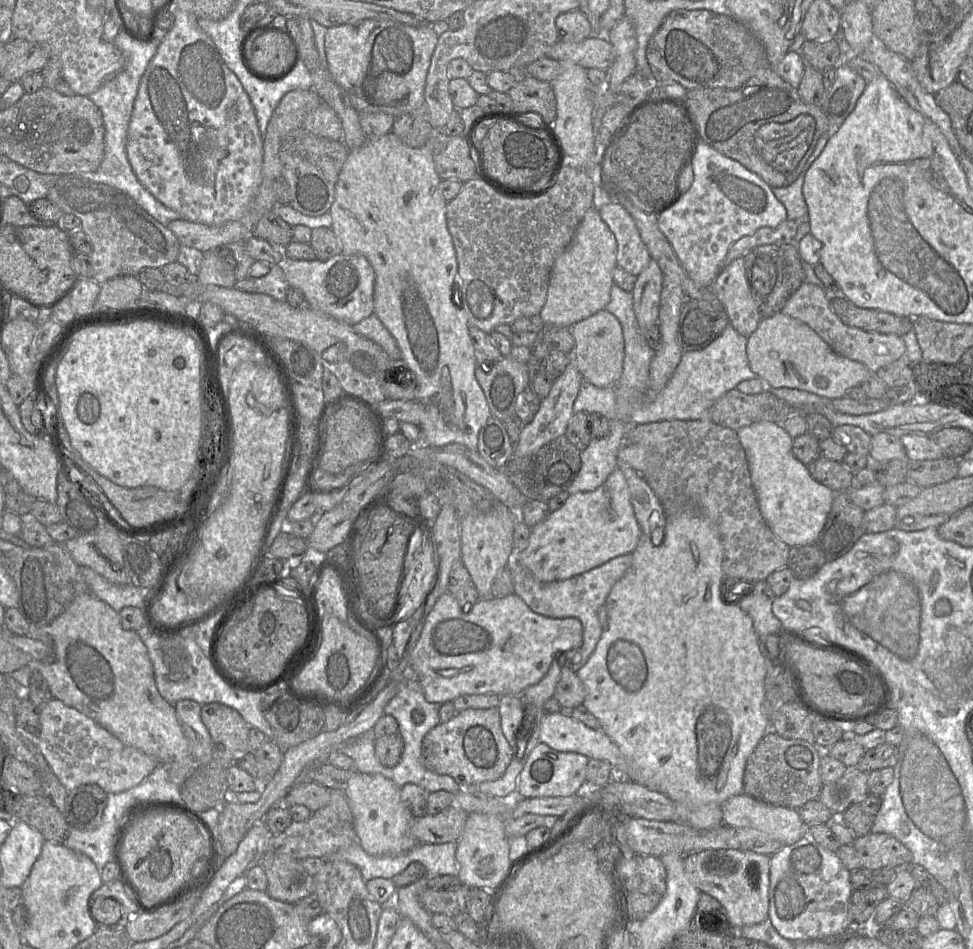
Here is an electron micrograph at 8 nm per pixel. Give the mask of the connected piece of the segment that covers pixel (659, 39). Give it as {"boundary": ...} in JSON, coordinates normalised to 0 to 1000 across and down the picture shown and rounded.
{"boundary":[[[697,9],[689,13],[668,41],[665,64],[676,87],[698,87],[706,95],[741,92],[756,94],[776,77],[791,70],[777,37],[752,17],[730,11]]]}

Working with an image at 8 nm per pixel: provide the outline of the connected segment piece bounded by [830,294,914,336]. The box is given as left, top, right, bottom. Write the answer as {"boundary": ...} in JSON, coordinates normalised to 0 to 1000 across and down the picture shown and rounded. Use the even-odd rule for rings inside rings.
{"boundary":[[[864,310],[853,311],[855,328],[871,344],[922,354],[928,354],[938,348],[938,334],[927,334],[909,328],[884,325]]]}

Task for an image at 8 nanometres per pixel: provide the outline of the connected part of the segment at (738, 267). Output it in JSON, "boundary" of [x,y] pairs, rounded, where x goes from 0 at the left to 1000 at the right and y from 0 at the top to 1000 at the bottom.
{"boundary":[[[764,271],[744,279],[730,303],[743,320],[749,341],[758,351],[770,355],[776,350],[783,334],[773,313]]]}

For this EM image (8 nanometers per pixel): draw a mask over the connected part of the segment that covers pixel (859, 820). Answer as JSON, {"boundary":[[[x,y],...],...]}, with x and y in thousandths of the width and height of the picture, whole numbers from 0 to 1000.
{"boundary":[[[892,837],[886,844],[876,847],[863,860],[864,866],[875,874],[880,882],[893,879],[898,863],[905,850],[906,840]]]}

